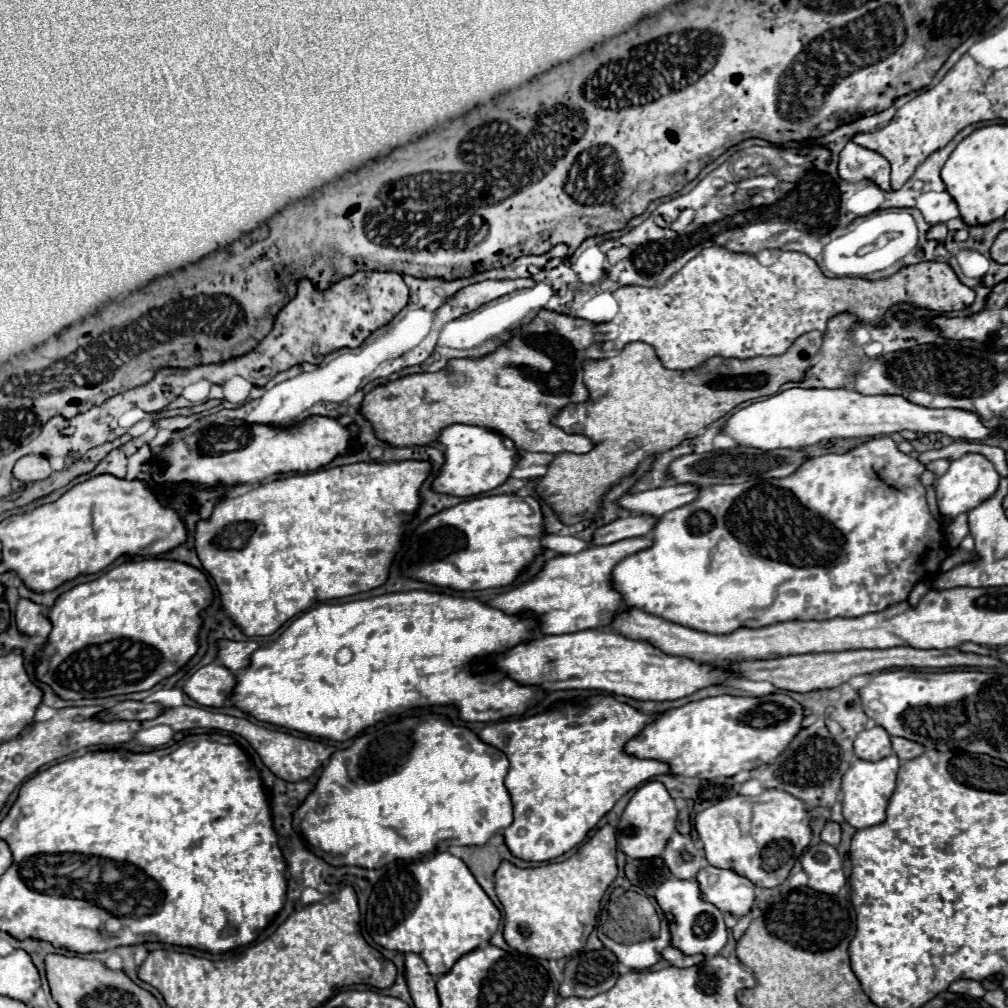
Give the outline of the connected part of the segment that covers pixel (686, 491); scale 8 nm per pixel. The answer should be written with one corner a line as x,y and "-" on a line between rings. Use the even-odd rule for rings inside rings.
667,484
655,490
647,490
641,494
627,494
619,500
619,504
627,512
647,514
661,518
663,514
691,504
699,496
699,488
695,484

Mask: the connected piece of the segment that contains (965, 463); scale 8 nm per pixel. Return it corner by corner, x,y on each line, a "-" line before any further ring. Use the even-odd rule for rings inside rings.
965,454
959,460
951,462
947,474
943,474
941,478
937,478
937,502
939,502
939,510
951,518
959,516
961,512
969,512
973,508
977,508
981,502
989,500
995,496
997,488
999,488
999,472
995,470
995,466
981,454

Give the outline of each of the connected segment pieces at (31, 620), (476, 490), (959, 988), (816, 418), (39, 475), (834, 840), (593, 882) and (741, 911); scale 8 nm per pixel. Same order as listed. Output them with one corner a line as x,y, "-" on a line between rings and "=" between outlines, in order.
27,598
19,600
15,618
17,618
17,628
23,634
29,634
29,636
43,636
43,638
47,638
51,628
53,628
45,608
41,604
33,602
33,600
27,600
=
453,424
441,432
439,444
445,446
445,464
441,468
441,474
433,482
433,490
459,498
485,494
505,484
519,460
519,448
511,438
481,426
=
957,980
949,986
949,990
955,994
965,994
965,996
973,996
973,998
983,998
983,994
985,994
985,988
975,980
=
791,388
779,392
763,402
755,402
747,408
737,410
725,424
723,434
735,438
743,446
753,446
761,450
775,448
805,448
821,440
833,438
869,438
869,436
889,436
895,432
919,432
919,434
945,434
955,440
985,440
991,430
983,426
977,414
957,410
957,408
925,408
917,406
903,396
863,396
849,388
837,390
805,390
=
23,456
17,460
17,464
13,468
13,476
23,486
45,480
45,478
49,478
49,474
51,474
51,466
49,466
49,460
43,456
=
827,822
825,828
823,828
823,832
821,832
821,840
827,842
827,844
831,844
831,846
837,846
839,840
841,840
841,828
839,828
839,824
=
605,824
563,862
537,868
517,868
509,862
501,862
495,872
495,892
505,912
505,942
521,954
543,960
561,960
581,952
595,928
601,898
617,878
615,854
615,828
=
707,866
697,874
697,882
701,898
717,906
721,912
727,912
735,918
749,914
755,898
755,884
745,876
739,876
731,870

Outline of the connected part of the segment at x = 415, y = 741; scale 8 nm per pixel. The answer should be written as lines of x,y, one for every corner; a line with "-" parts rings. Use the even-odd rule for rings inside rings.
405,714
397,720
383,722
381,726
377,726
377,732
359,736
357,740
353,740
351,748
337,750
329,758
329,762
323,766
323,774
317,780
313,792
295,810
293,828
295,828
297,834
303,836
307,846
321,860
325,860
329,866
359,866
359,868
367,868
367,870
383,868
383,866
387,866
389,862
395,862
395,860
421,860
429,852
435,852
437,844
445,842
445,840
455,840
455,844
459,844
459,846
471,846
471,844
479,846
479,844
485,844
493,834
505,830
513,822
513,804
511,804
509,792
503,784
505,774
507,774
507,766
509,766
507,756
501,750
497,750
489,744
483,744
477,738
477,734
471,732
469,728
453,726
453,724
449,724
447,718
437,716
437,714

